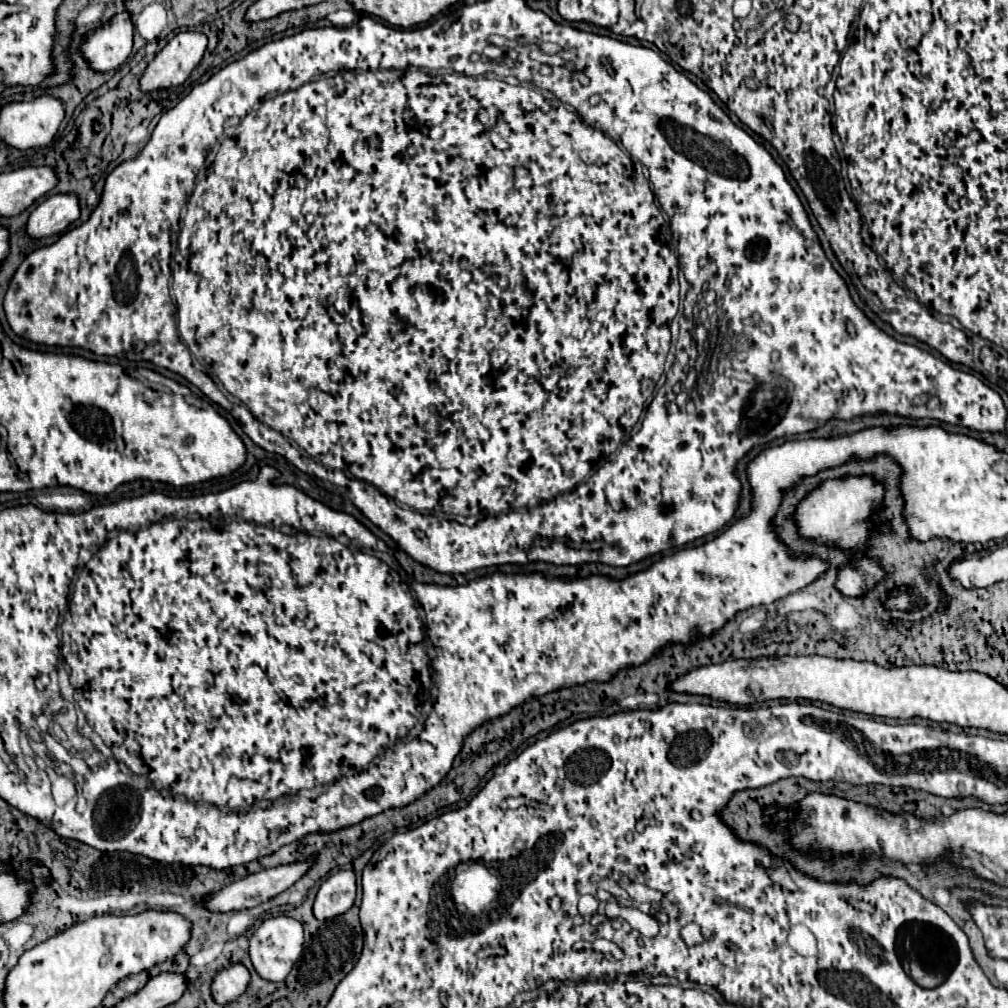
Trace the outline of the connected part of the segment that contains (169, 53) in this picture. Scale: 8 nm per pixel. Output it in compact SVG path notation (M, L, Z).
M180 31L156 55L140 79L144 91L182 85L206 51L206 35L200 31Z

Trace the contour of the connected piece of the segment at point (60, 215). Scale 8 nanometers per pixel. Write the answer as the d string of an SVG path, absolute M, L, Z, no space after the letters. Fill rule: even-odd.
M74 193L50 195L32 211L26 229L30 237L40 239L64 233L68 225L78 219L80 219L80 201Z

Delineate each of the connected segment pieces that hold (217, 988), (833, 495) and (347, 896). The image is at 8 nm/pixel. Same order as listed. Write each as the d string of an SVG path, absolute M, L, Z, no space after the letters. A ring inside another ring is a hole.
M232 965L228 969L222 969L212 983L212 995L218 1003L228 1003L238 999L244 989L248 987L250 981L250 973L244 965Z
M854 477L846 481L824 481L820 489L812 491L796 511L796 523L804 537L814 537L820 543L834 543L842 545L844 549L862 549L864 539L868 537L872 525L868 517L872 507L882 499L882 485L868 477Z
M338 871L318 889L314 901L314 917L318 921L332 919L348 911L356 897L356 877L352 871Z

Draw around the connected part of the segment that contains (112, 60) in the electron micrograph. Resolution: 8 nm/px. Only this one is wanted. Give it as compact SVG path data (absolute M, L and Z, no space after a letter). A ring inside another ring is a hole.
M120 13L86 39L82 53L90 61L90 67L96 71L116 69L126 62L132 51L133 34L130 15Z

